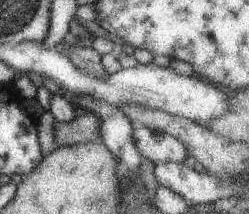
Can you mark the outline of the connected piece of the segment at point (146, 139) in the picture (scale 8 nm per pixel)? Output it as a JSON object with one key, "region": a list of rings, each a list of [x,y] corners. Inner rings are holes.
{"region":[[[138,126],[132,130],[132,138],[140,155],[155,164],[157,162],[186,163],[190,161],[185,145],[169,134]]]}

